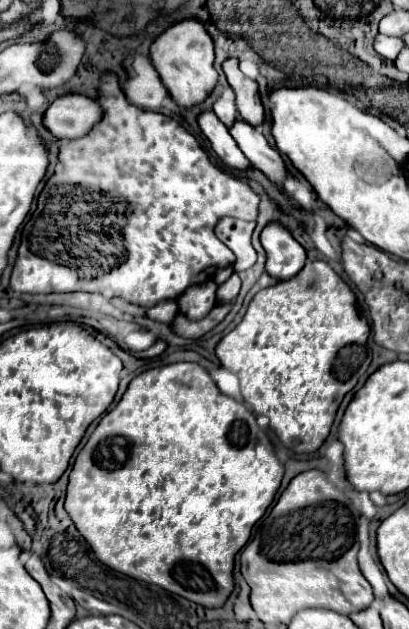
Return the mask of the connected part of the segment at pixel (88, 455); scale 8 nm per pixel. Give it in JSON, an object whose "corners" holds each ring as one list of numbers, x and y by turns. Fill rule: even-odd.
{"corners":[[179,362,179,364,147,370,139,374,137,378,133,378,123,398,119,400,119,404,107,416,103,416,103,420,97,424,97,428,93,430,93,434,89,436,87,444,83,446,83,450,79,452,73,464,73,470,69,474,69,484,67,484,65,510,71,516,77,530,81,532,81,536,89,542,97,558,101,558,101,562,105,562,105,566,109,566,111,570,143,580,147,584,161,586,195,604,201,604,207,608,219,608,225,604,225,600,233,592,231,572,233,572,235,554,247,544,253,524,265,516,281,486,281,478,283,478,283,464,277,460,267,434,257,426,255,416,245,408,245,404,223,394,215,386,207,370,201,368,199,364]]}

